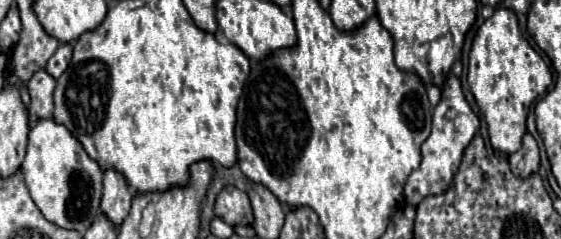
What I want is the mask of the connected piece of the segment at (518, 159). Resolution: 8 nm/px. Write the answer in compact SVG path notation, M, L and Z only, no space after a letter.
M529 132L523 138L521 150L509 156L509 164L515 176L531 176L533 172L539 170L539 146Z

